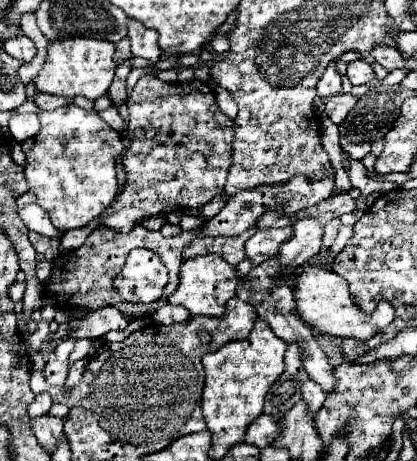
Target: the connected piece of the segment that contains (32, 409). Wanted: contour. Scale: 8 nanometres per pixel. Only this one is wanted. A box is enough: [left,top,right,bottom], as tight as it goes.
[29,392,51,418]

